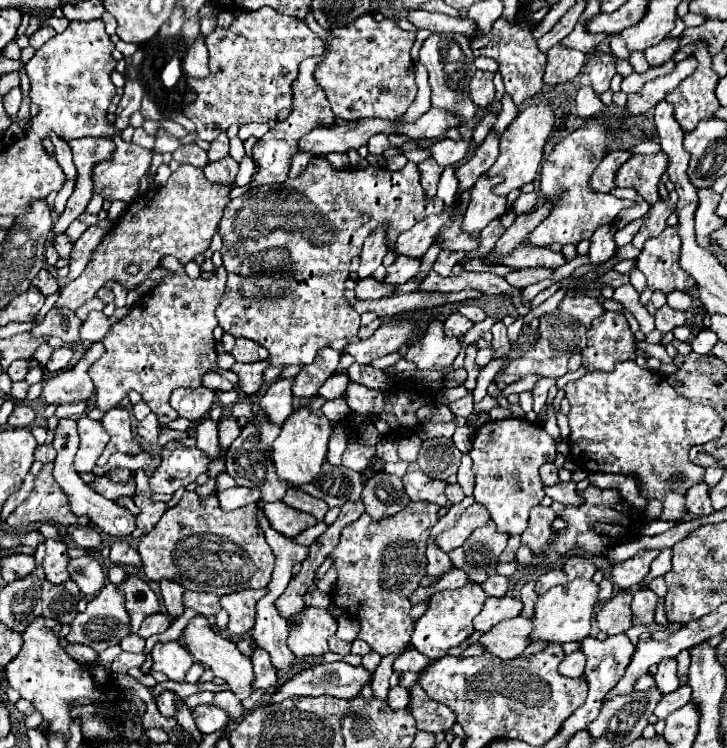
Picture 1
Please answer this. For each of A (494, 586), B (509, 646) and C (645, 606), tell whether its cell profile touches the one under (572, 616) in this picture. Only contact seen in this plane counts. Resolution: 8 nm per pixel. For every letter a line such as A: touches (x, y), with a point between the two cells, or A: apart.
A: apart
B: touches (530, 629)
C: apart

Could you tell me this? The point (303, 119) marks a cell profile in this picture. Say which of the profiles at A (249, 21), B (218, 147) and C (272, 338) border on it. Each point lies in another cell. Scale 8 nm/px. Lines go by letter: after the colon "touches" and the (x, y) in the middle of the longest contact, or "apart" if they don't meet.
A: touches (297, 76)
B: apart
C: touches (269, 184)

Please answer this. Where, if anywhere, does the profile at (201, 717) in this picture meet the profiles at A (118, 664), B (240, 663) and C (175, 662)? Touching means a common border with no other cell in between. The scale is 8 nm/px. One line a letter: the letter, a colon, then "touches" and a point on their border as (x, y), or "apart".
A: apart
B: apart
C: apart

